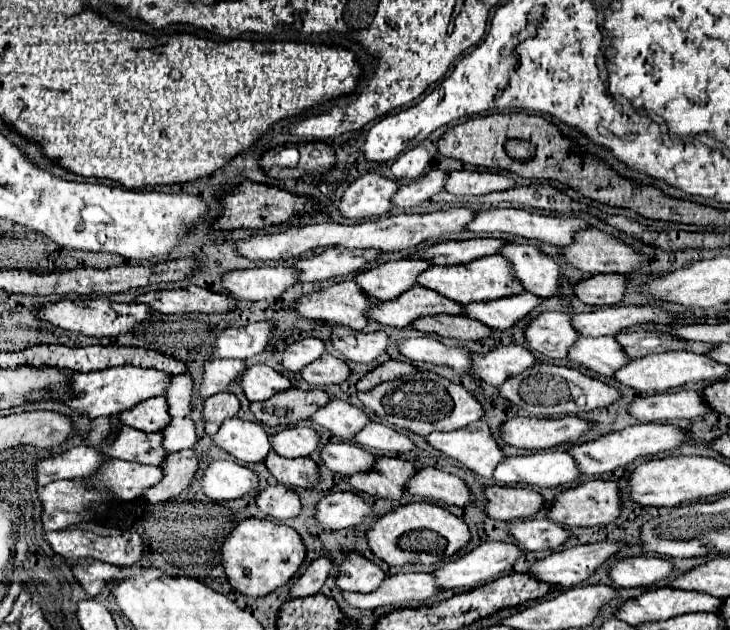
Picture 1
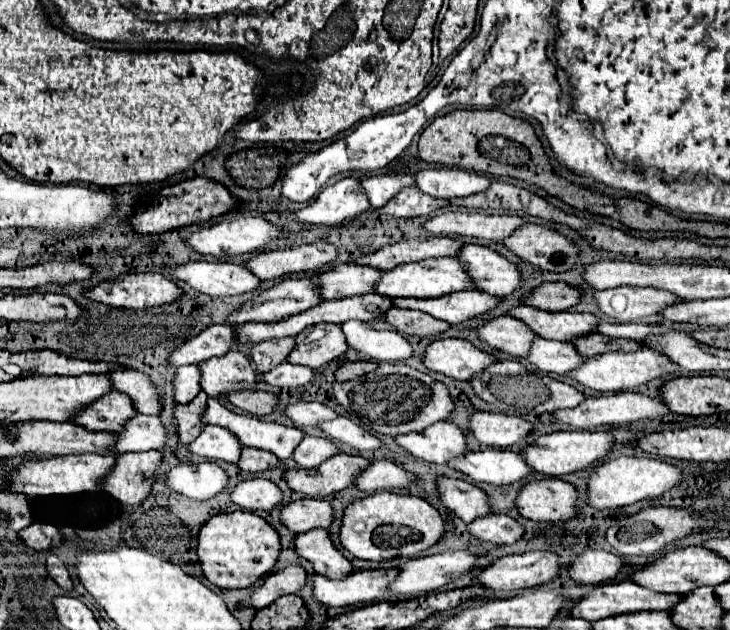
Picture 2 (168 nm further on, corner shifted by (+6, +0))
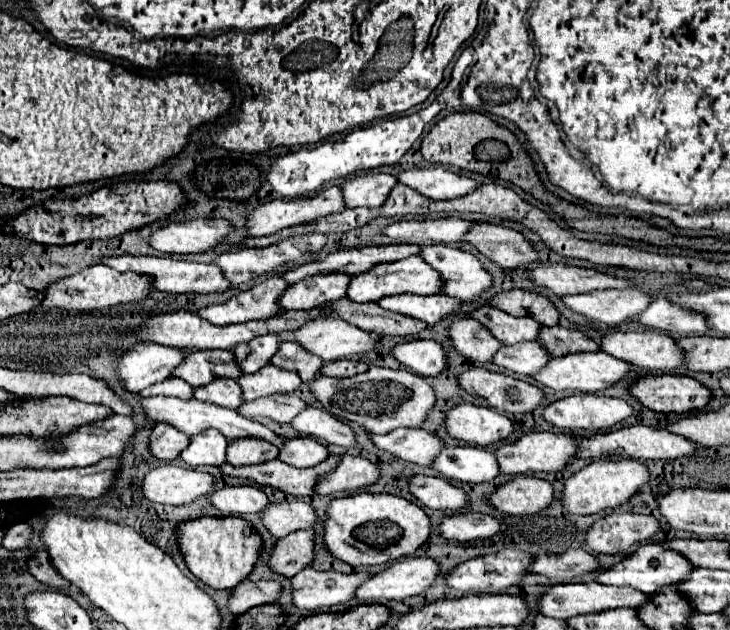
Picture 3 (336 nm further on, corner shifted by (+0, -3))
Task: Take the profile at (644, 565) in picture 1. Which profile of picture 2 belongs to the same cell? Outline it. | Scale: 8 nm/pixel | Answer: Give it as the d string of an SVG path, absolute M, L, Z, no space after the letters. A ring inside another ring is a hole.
M583 550L573 562L569 562L569 578L579 584L609 582L623 568L621 560L603 550Z

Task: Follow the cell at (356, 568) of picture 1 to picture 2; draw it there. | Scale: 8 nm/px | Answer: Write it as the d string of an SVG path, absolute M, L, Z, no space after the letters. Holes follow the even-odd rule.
M323 528L297 534L293 540L293 548L299 558L309 560L313 564L313 570L317 574L339 578L347 576L347 572L353 570L351 562L341 556L341 552L333 546L329 534Z

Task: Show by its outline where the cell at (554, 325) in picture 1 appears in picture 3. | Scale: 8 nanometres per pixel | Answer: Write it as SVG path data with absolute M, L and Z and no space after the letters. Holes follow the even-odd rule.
M471 317L453 321L449 327L449 337L461 355L475 361L493 361L493 353L505 345L497 343L497 339L493 339L493 335L489 335L489 331L485 331L485 327L481 327L481 323Z

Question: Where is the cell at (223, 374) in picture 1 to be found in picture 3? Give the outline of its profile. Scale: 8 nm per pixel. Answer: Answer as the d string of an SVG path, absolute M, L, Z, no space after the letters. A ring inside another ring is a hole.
M169 377L163 383L155 383L147 389L141 391L143 397L153 397L153 395L165 395L165 397L177 397L177 399L191 399L193 397L195 387L185 383L183 379L177 377Z

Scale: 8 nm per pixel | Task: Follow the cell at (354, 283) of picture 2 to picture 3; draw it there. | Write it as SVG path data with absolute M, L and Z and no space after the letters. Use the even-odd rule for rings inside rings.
M345 273L307 277L299 283L289 285L279 303L283 309L313 309L317 305L337 301L345 297L345 287L349 287L349 277L351 275Z

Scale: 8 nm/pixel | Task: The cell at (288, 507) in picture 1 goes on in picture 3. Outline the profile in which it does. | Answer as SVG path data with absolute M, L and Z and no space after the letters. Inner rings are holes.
M253 485L223 487L211 495L211 503L225 515L259 513L269 505L269 497Z

